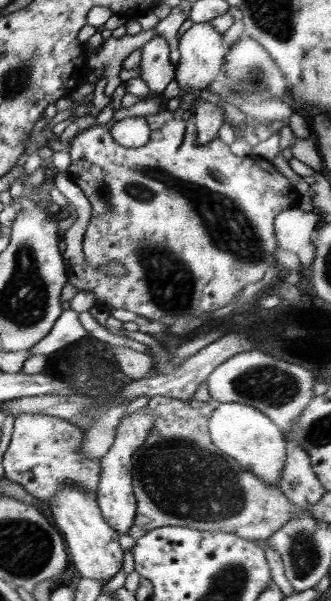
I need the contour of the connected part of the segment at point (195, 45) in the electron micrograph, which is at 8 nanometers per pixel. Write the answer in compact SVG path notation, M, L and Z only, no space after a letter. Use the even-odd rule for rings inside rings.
M210 22L194 23L178 40L180 57L175 67L175 80L181 88L197 95L198 90L210 87L215 78L220 76L228 49L222 44L223 36L218 31L215 31Z

